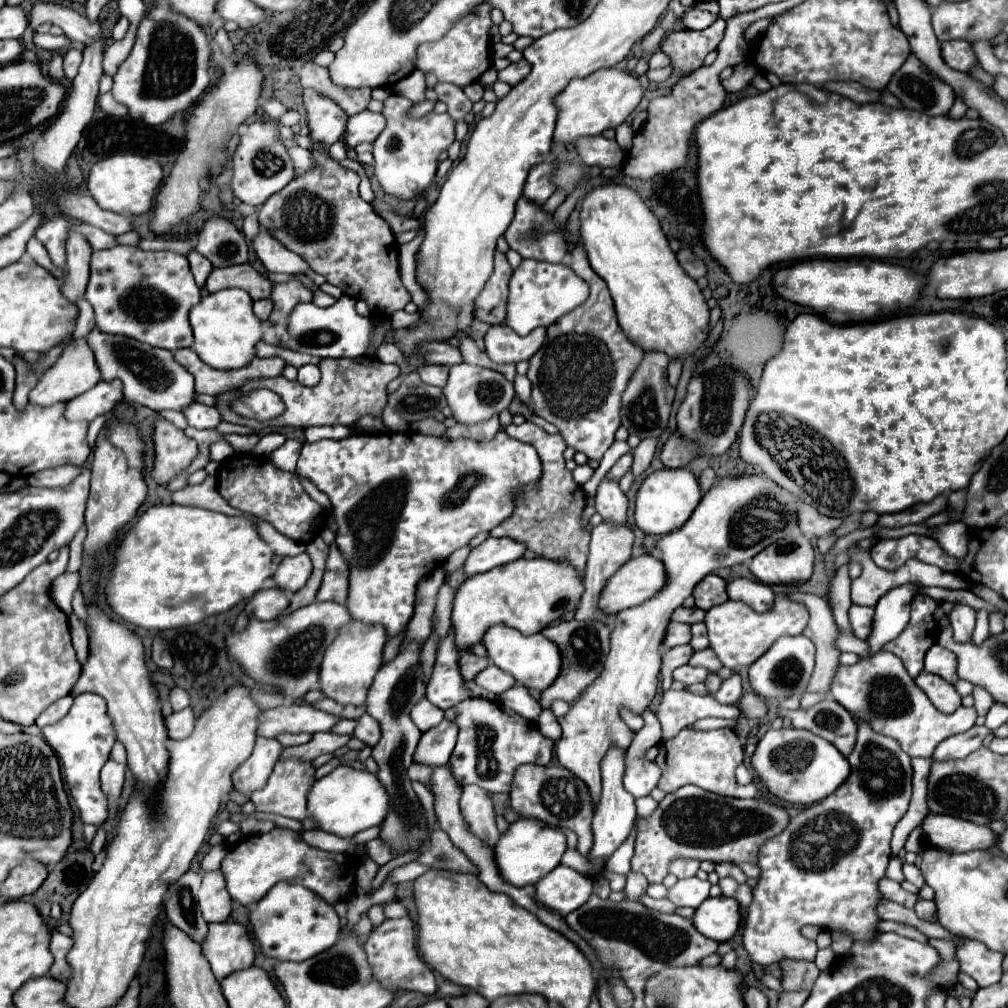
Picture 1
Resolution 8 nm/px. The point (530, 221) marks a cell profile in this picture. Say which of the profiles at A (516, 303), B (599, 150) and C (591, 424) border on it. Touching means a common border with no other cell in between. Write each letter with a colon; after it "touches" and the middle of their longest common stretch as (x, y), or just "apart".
A: touches (543, 260)
B: apart
C: touches (566, 254)

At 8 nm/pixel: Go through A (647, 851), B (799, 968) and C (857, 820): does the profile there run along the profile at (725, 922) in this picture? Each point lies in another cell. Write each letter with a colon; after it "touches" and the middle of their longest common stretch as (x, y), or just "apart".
A: apart
B: apart
C: touches (742, 920)

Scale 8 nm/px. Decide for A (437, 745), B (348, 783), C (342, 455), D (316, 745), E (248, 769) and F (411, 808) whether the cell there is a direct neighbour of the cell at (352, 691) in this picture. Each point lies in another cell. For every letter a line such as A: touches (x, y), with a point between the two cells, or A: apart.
A: apart
B: apart
C: touches (373, 623)
D: apart
E: apart
F: touches (371, 683)

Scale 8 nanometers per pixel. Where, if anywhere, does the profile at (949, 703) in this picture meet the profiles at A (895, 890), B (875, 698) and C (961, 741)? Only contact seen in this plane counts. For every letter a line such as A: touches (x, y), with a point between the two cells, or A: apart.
A: apart
B: touches (931, 701)
C: apart

